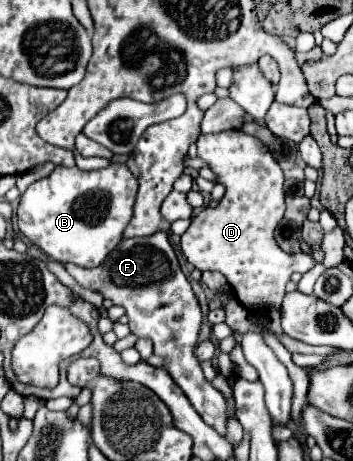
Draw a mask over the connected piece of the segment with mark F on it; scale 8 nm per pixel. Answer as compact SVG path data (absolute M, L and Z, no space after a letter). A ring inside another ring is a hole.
M156 232L144 238L124 238L96 268L78 268L66 264L70 276L86 288L98 290L104 298L126 308L130 318L130 330L140 338L150 338L154 342L154 354L166 362L168 374L188 396L202 420L212 426L218 434L226 434L226 400L202 374L200 362L194 358L194 348L198 342L198 330L202 322L202 312L198 300L178 266L174 248L168 242L166 232Z

